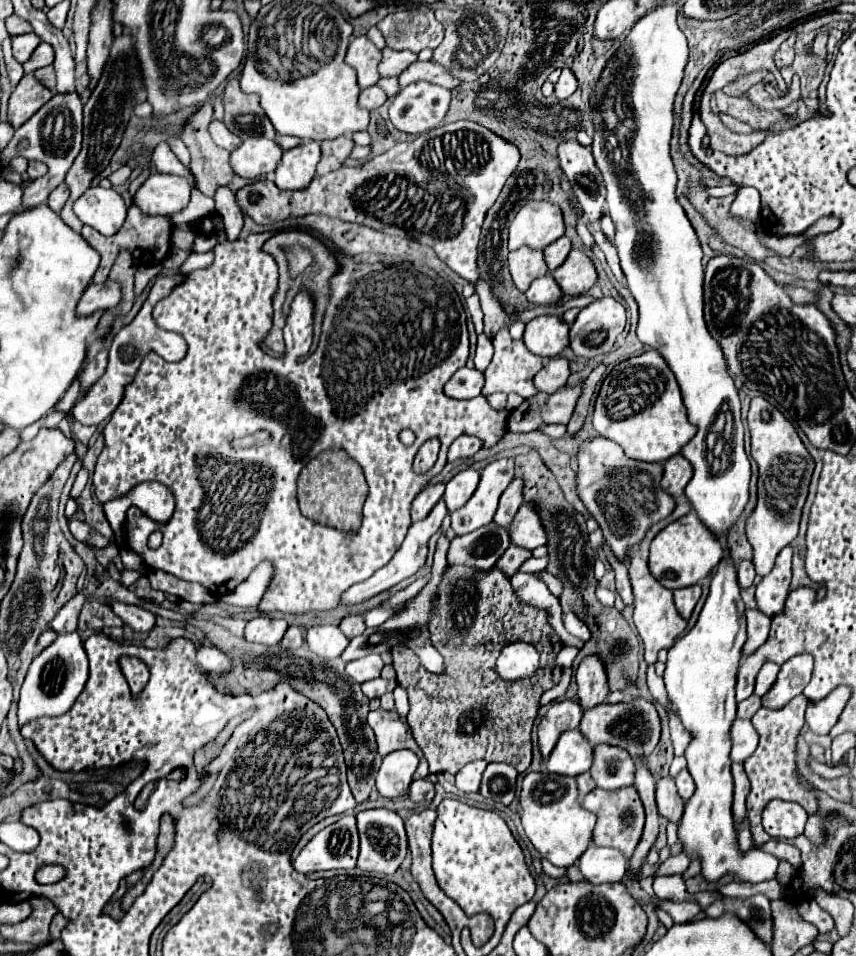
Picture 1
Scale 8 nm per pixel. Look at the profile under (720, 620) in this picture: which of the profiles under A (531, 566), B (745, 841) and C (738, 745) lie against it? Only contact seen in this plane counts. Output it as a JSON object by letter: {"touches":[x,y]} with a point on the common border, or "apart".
{"A":"apart","B":{"touches":[738,843]},"C":{"touches":[730,742]}}

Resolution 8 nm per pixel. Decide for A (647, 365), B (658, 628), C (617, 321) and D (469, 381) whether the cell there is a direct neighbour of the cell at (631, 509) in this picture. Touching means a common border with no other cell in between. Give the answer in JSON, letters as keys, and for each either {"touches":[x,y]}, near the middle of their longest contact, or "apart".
{"A":{"touches":[625,454]},"B":{"touches":[646,533]},"C":"apart","D":"apart"}

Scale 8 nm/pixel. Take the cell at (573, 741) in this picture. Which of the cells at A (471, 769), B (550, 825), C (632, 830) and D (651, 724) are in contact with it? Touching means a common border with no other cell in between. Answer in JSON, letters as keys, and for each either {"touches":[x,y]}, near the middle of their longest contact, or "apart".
{"A":"apart","B":{"touches":[558,773]},"C":"apart","D":{"touches":[585,737]}}

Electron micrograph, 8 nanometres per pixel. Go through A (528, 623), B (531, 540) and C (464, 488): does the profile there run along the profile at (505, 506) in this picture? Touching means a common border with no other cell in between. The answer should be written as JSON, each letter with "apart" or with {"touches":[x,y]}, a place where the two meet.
{"A":"apart","B":{"touches":[514,516]},"C":"apart"}

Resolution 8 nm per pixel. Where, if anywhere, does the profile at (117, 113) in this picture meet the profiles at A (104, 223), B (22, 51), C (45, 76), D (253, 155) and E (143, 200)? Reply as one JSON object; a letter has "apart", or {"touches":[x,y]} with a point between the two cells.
{"A":{"touches":[74,201]},"B":"apart","C":"apart","D":"apart","E":"apart"}

